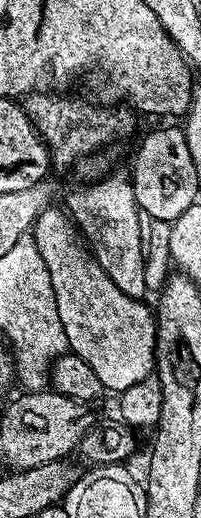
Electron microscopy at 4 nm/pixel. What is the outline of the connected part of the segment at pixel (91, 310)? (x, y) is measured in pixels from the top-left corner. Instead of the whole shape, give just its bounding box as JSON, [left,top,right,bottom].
[33,209,156,393]

